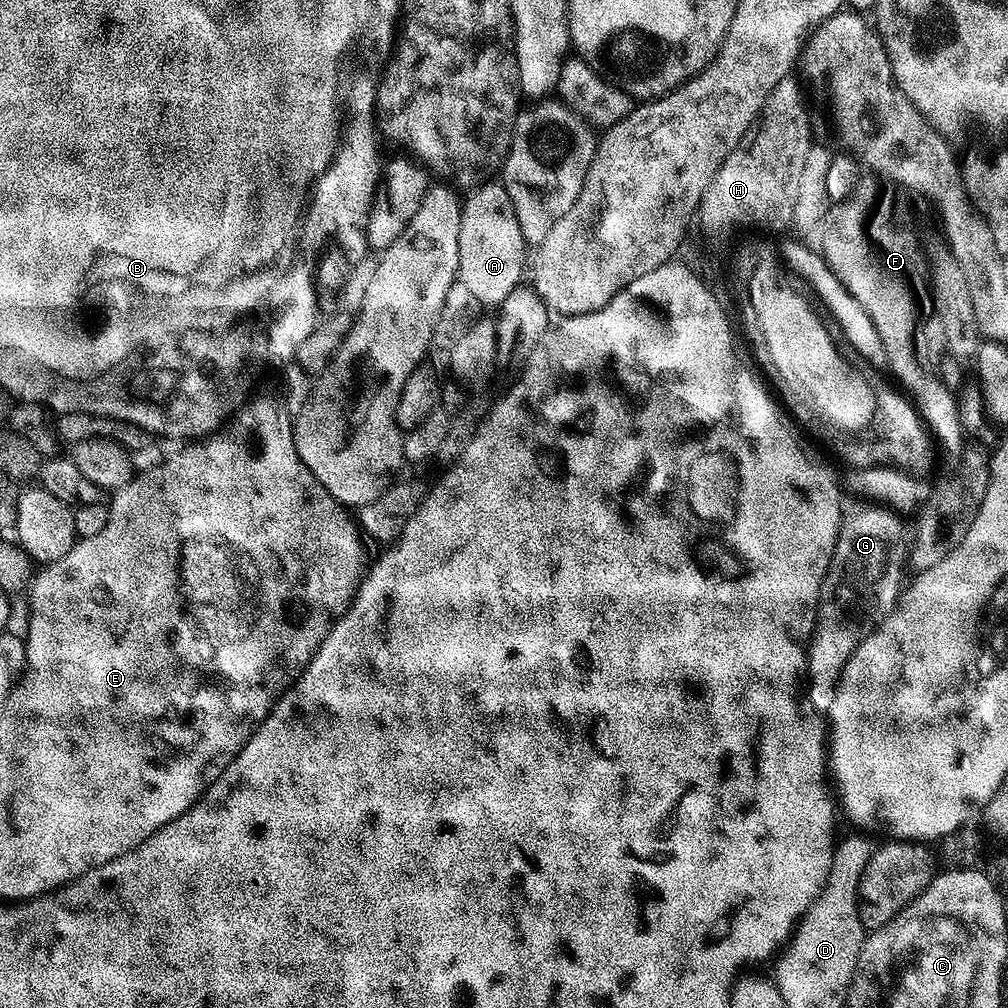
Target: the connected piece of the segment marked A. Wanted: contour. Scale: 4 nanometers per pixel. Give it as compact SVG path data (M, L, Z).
M485 182L473 187L467 197L463 197L460 209L462 222L458 230L458 266L462 282L478 298L481 306L503 304L515 288L521 287L526 276L526 245L522 226L514 214L514 202L506 194L503 183Z

